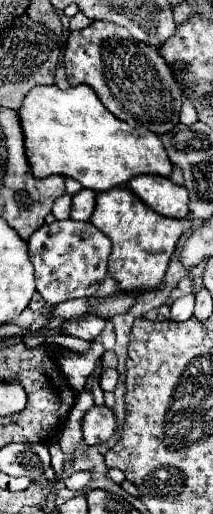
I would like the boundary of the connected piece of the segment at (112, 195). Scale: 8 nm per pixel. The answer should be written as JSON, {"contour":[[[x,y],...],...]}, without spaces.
{"contour":[[[116,186],[96,194],[96,208],[90,222],[112,240],[108,274],[118,282],[122,292],[136,288],[154,290],[160,286],[178,238],[192,228],[192,222],[186,218],[164,218],[152,212],[128,186]]]}

